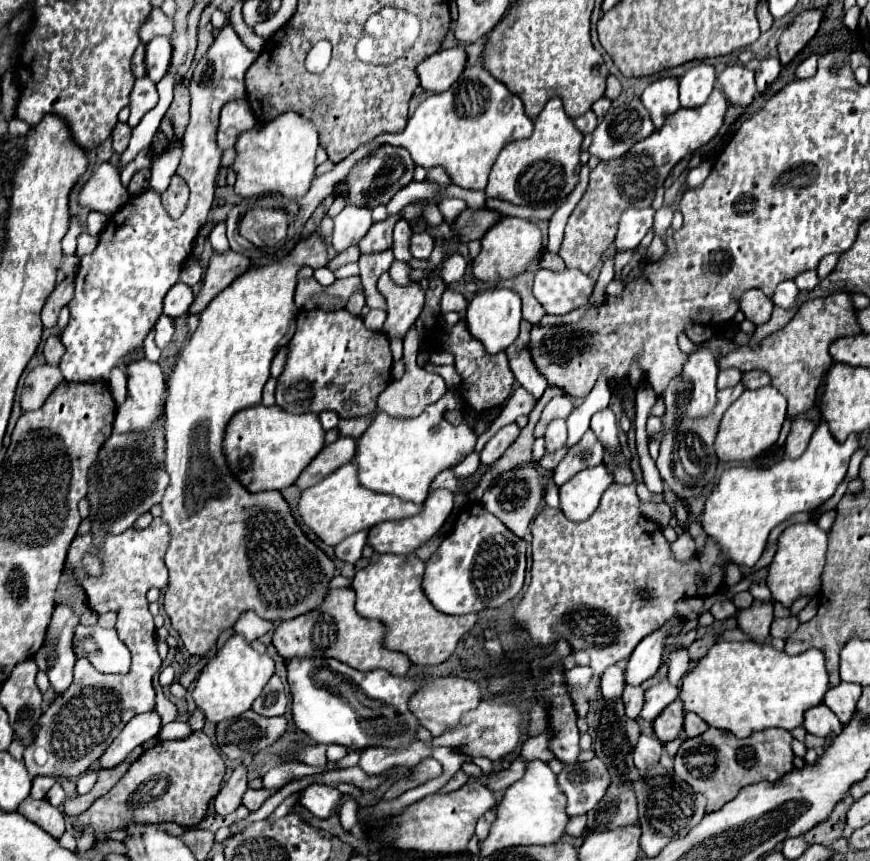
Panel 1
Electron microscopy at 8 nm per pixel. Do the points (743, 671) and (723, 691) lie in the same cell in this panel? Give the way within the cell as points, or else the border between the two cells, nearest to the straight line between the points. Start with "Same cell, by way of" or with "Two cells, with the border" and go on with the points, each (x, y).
Same cell, by way of (740, 684)

